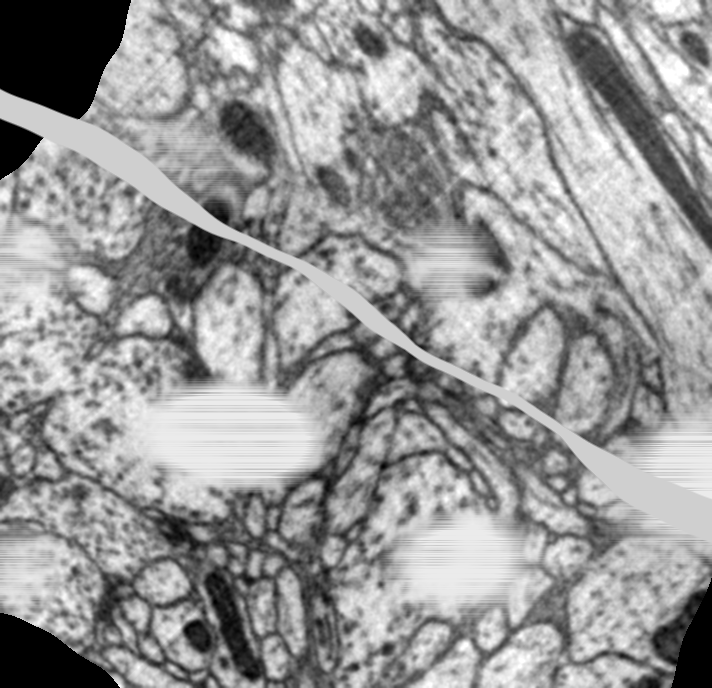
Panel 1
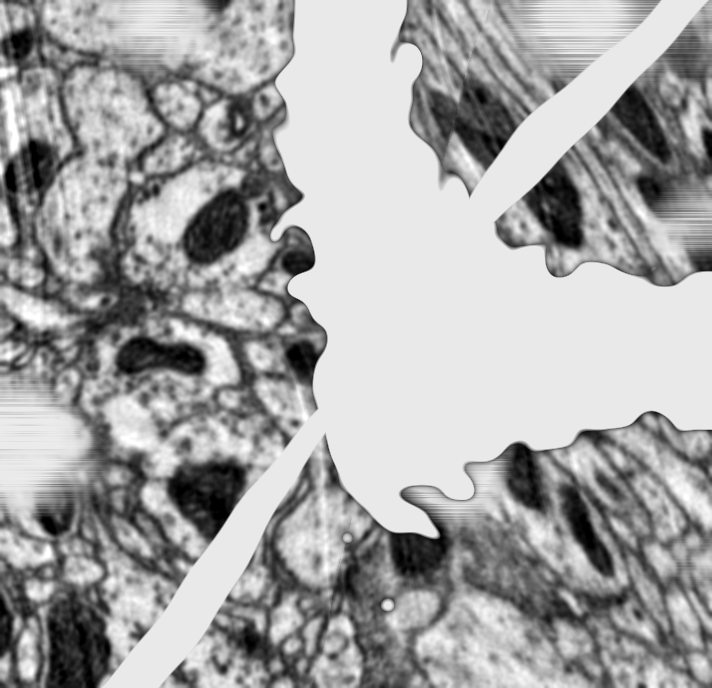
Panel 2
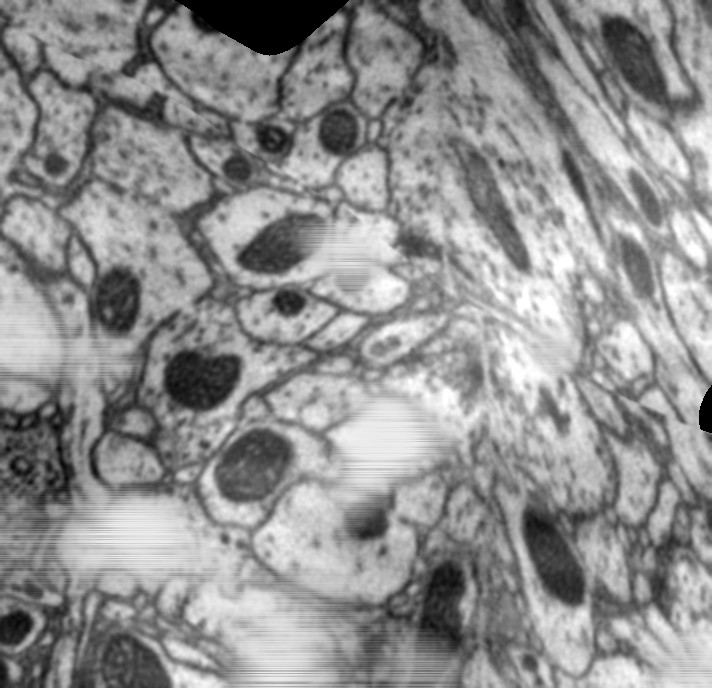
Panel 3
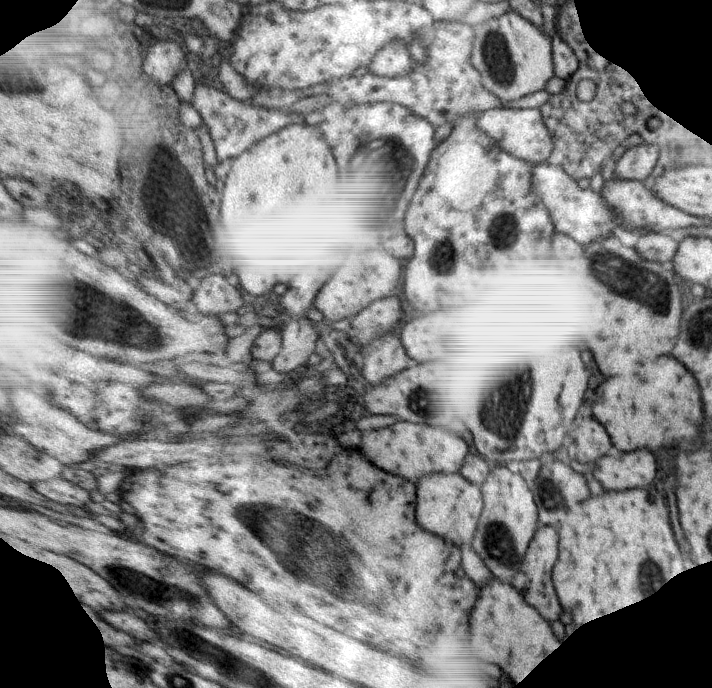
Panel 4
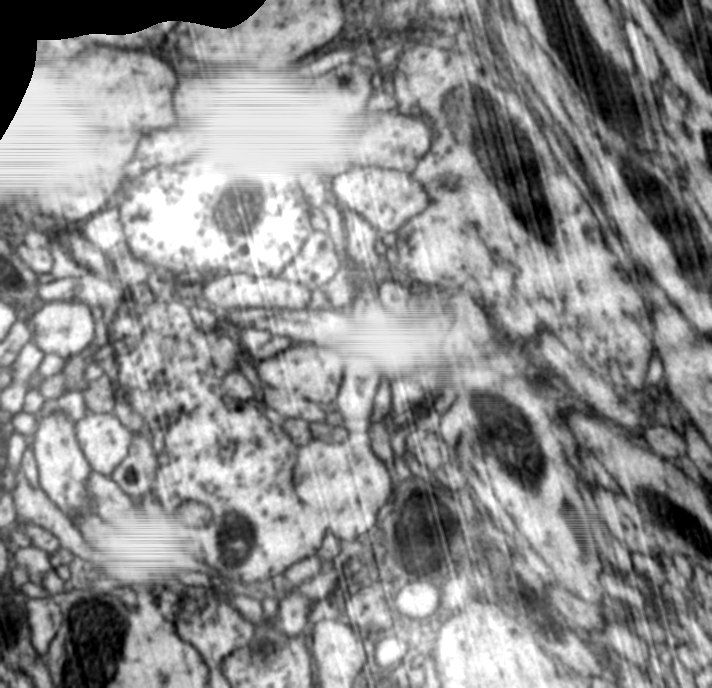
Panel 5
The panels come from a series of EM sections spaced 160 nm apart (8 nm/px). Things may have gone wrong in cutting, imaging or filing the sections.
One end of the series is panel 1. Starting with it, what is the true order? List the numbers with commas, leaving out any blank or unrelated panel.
1, 5, 2, 4, 3

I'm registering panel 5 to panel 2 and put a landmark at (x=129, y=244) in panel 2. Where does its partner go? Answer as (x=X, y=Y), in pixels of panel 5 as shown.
(x=147, y=229)

